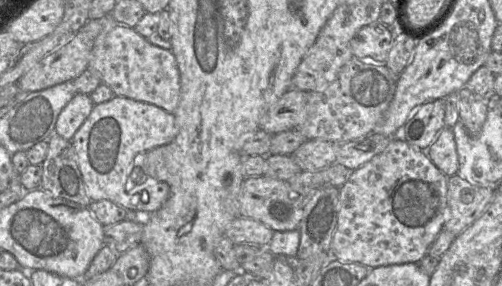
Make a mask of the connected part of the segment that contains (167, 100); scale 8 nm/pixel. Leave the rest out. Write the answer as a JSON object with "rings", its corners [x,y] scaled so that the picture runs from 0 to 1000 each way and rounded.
{"rings":[[[229,84],[205,101],[189,136],[179,189],[175,241],[203,290],[221,308],[229,336],[251,339],[279,357],[297,360],[347,399],[359,350],[359,255],[351,203],[343,178],[305,157],[263,94]]]}

